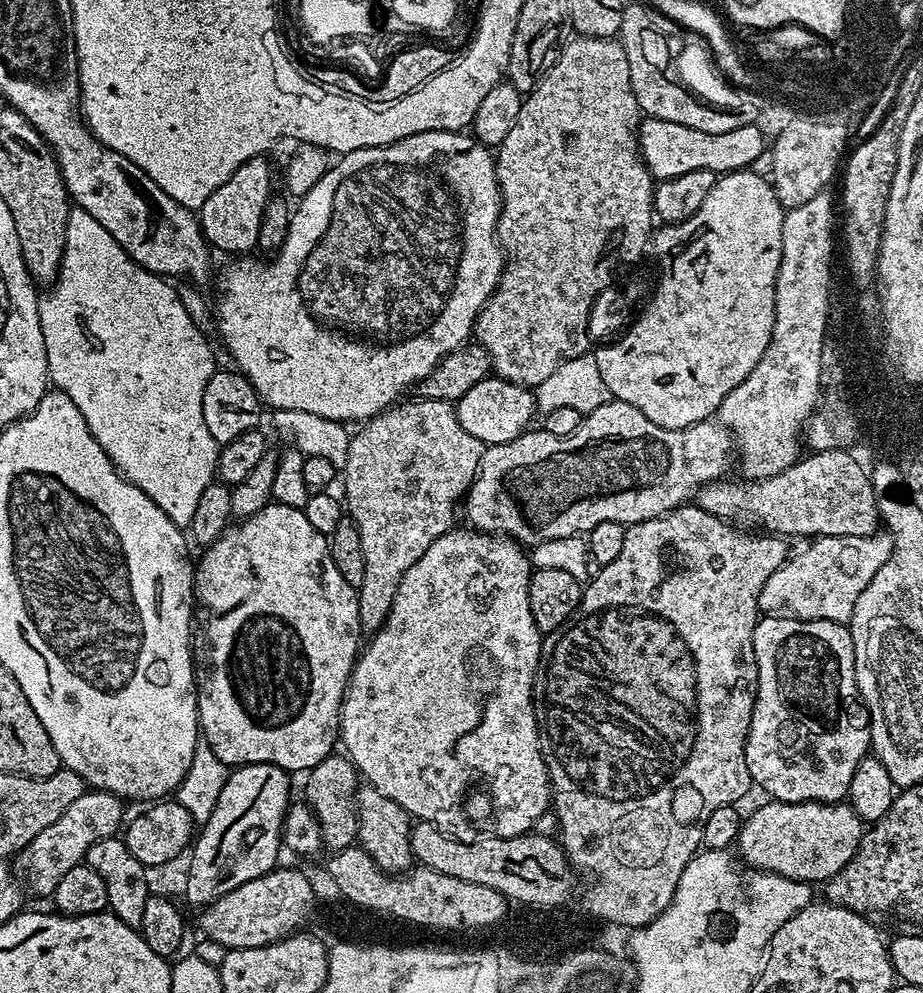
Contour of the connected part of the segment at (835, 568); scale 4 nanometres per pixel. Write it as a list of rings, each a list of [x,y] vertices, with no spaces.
[[[877,531],[875,536],[818,536],[811,541],[809,548],[800,553],[789,555],[770,578],[766,578],[766,586],[762,586],[760,607],[768,614],[793,616],[796,620],[829,620],[839,624],[848,624],[854,614],[854,602],[858,602],[858,594],[870,586],[870,578],[882,570],[886,558],[892,553],[892,538],[887,531]]]

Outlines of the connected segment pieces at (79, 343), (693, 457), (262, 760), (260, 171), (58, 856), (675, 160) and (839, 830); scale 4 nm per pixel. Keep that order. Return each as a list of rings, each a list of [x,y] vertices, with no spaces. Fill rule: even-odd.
[[[72,210],[68,213],[68,245],[64,248],[64,257],[60,263],[60,275],[52,281],[48,292],[39,297],[40,301],[40,325],[42,326],[42,338],[46,346],[46,362],[48,363],[48,378],[51,387],[57,392],[64,392],[82,410],[82,418],[86,418],[86,426],[90,434],[106,450],[112,464],[120,471],[120,475],[128,480],[138,490],[142,490],[170,518],[170,522],[177,524],[182,530],[187,529],[188,523],[194,518],[194,509],[202,498],[202,490],[214,483],[216,476],[216,460],[220,456],[220,448],[216,443],[214,434],[206,427],[206,418],[202,418],[202,394],[206,394],[206,382],[210,382],[212,375],[218,370],[217,353],[212,352],[210,340],[194,326],[194,322],[186,314],[186,309],[179,300],[179,294],[175,287],[171,288],[165,277],[157,276],[155,272],[146,270],[110,238],[110,230],[102,226],[89,214]]]
[[[611,398],[604,405],[598,406],[592,412],[581,419],[578,430],[569,436],[555,436],[543,430],[525,430],[521,436],[514,438],[505,444],[487,445],[482,454],[482,462],[478,466],[476,476],[472,479],[472,485],[468,488],[468,494],[462,501],[462,516],[465,516],[467,523],[477,532],[491,532],[493,536],[506,536],[516,541],[521,546],[535,546],[545,544],[554,538],[570,538],[571,536],[583,537],[598,522],[618,522],[622,525],[637,524],[646,522],[655,516],[666,514],[675,508],[681,508],[683,504],[689,503],[695,497],[700,485],[709,484],[719,480],[725,475],[728,468],[728,455],[733,455],[734,440],[727,428],[722,427],[718,422],[704,420],[694,426],[686,426],[678,430],[670,430],[650,422],[638,406],[630,406],[630,402]]]
[[[278,503],[267,504],[262,510],[258,510],[258,514],[253,516],[245,516],[239,522],[233,523],[224,529],[223,534],[203,549],[204,552],[194,564],[194,600],[198,607],[194,612],[194,635],[192,637],[192,662],[194,665],[194,691],[196,693],[196,715],[200,717],[199,735],[202,737],[203,743],[210,746],[210,750],[214,750],[214,754],[218,754],[218,758],[224,764],[229,766],[239,766],[242,764],[273,764],[278,766],[284,772],[289,774],[307,773],[308,769],[318,766],[318,762],[325,760],[327,756],[333,755],[334,749],[337,747],[340,738],[340,704],[344,700],[344,692],[348,688],[348,680],[352,676],[352,668],[356,665],[356,658],[362,648],[362,633],[360,630],[360,619],[358,618],[358,592],[350,586],[350,582],[346,582],[346,578],[342,578],[342,574],[338,574],[338,566],[334,566],[334,558],[332,551],[328,545],[329,537],[323,536],[318,530],[314,530],[314,525],[306,519],[306,514],[302,508],[294,506],[282,506]]]
[[[255,156],[242,162],[242,166],[238,166],[238,170],[234,170],[234,174],[230,174],[230,178],[226,178],[226,182],[222,182],[222,186],[218,186],[218,190],[214,190],[214,194],[210,194],[210,198],[206,198],[206,202],[202,202],[198,209],[204,238],[217,253],[248,254],[251,253],[248,251],[256,248],[262,214],[274,196],[272,168],[266,161],[264,156]]]
[[[86,790],[82,798],[70,802],[66,814],[58,818],[51,826],[46,826],[38,838],[28,843],[22,853],[24,859],[24,876],[28,884],[44,898],[51,897],[55,892],[58,882],[62,882],[62,874],[74,870],[74,866],[84,863],[84,855],[90,850],[95,840],[101,840],[107,836],[117,835],[125,823],[125,801],[115,796],[112,792],[99,790]],[[121,823],[121,824],[120,824]]]
[[[650,116],[641,119],[638,125],[640,154],[657,181],[678,178],[678,174],[690,174],[690,170],[710,170],[717,174],[743,172],[766,151],[766,140],[764,144],[764,132],[760,126],[753,122],[738,126],[738,130],[726,130],[726,134],[706,134],[706,130],[690,130],[690,126],[678,126],[678,122]]]
[[[780,800],[767,803],[754,809],[749,816],[747,813],[740,826],[735,847],[740,848],[739,859],[747,867],[773,872],[791,880],[827,882],[842,870],[842,866],[846,866],[846,862],[850,862],[850,858],[854,858],[866,824],[851,804],[784,804]]]

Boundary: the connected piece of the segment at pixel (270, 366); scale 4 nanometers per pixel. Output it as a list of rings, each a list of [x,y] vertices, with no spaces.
[[[467,131],[459,132],[423,132],[422,134],[414,134],[405,140],[399,140],[393,144],[387,144],[381,148],[363,148],[362,150],[354,150],[353,152],[345,152],[339,157],[340,160],[329,167],[328,172],[320,181],[309,190],[306,195],[299,197],[298,203],[295,205],[292,221],[288,227],[286,234],[286,242],[282,242],[280,251],[271,257],[269,264],[263,264],[260,260],[248,260],[252,258],[236,258],[232,265],[225,270],[220,276],[220,288],[224,293],[214,302],[214,315],[216,319],[216,331],[219,339],[224,339],[223,346],[231,357],[231,363],[249,380],[254,386],[256,393],[260,395],[261,401],[265,405],[268,404],[272,410],[280,409],[282,411],[305,411],[307,414],[321,416],[324,419],[336,420],[341,422],[349,422],[348,420],[360,420],[359,422],[367,422],[372,417],[384,412],[387,408],[393,407],[401,399],[400,396],[408,387],[419,385],[420,381],[432,375],[433,370],[437,368],[441,360],[445,360],[450,352],[457,352],[459,348],[465,347],[469,343],[470,337],[473,335],[476,327],[476,320],[480,317],[480,311],[484,309],[484,303],[492,297],[495,292],[500,276],[504,272],[504,254],[500,247],[500,241],[496,238],[496,223],[500,217],[500,209],[502,201],[500,199],[500,184],[496,181],[496,161],[493,153],[489,151],[485,145],[479,140],[473,138]]]

